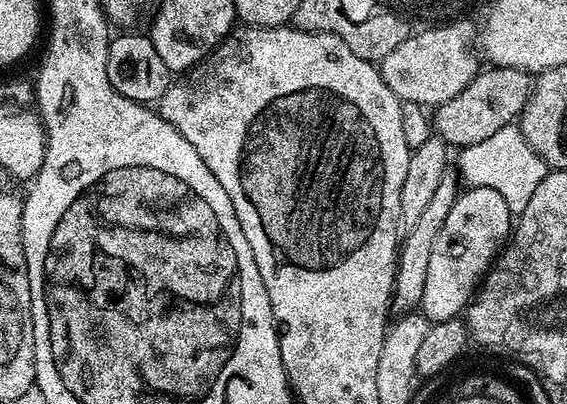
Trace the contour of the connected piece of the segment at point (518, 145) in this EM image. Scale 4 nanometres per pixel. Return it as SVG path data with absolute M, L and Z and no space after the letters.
M513 123L501 128L496 134L489 135L488 139L483 139L480 143L464 146L458 153L457 173L462 182L469 187L490 187L500 192L513 215L523 213L545 172L543 160L533 152L523 133Z

